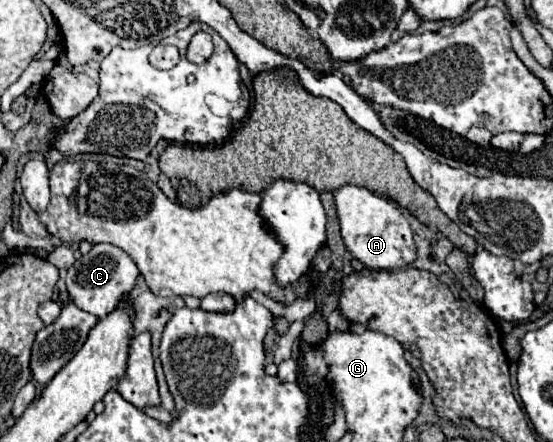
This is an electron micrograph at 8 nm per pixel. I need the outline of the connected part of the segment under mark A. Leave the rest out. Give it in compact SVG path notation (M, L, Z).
M349 184L335 192L335 204L337 204L341 238L345 242L345 248L363 266L373 270L375 268L395 270L395 268L407 268L417 258L409 222L391 200L379 194L373 194L367 188Z

